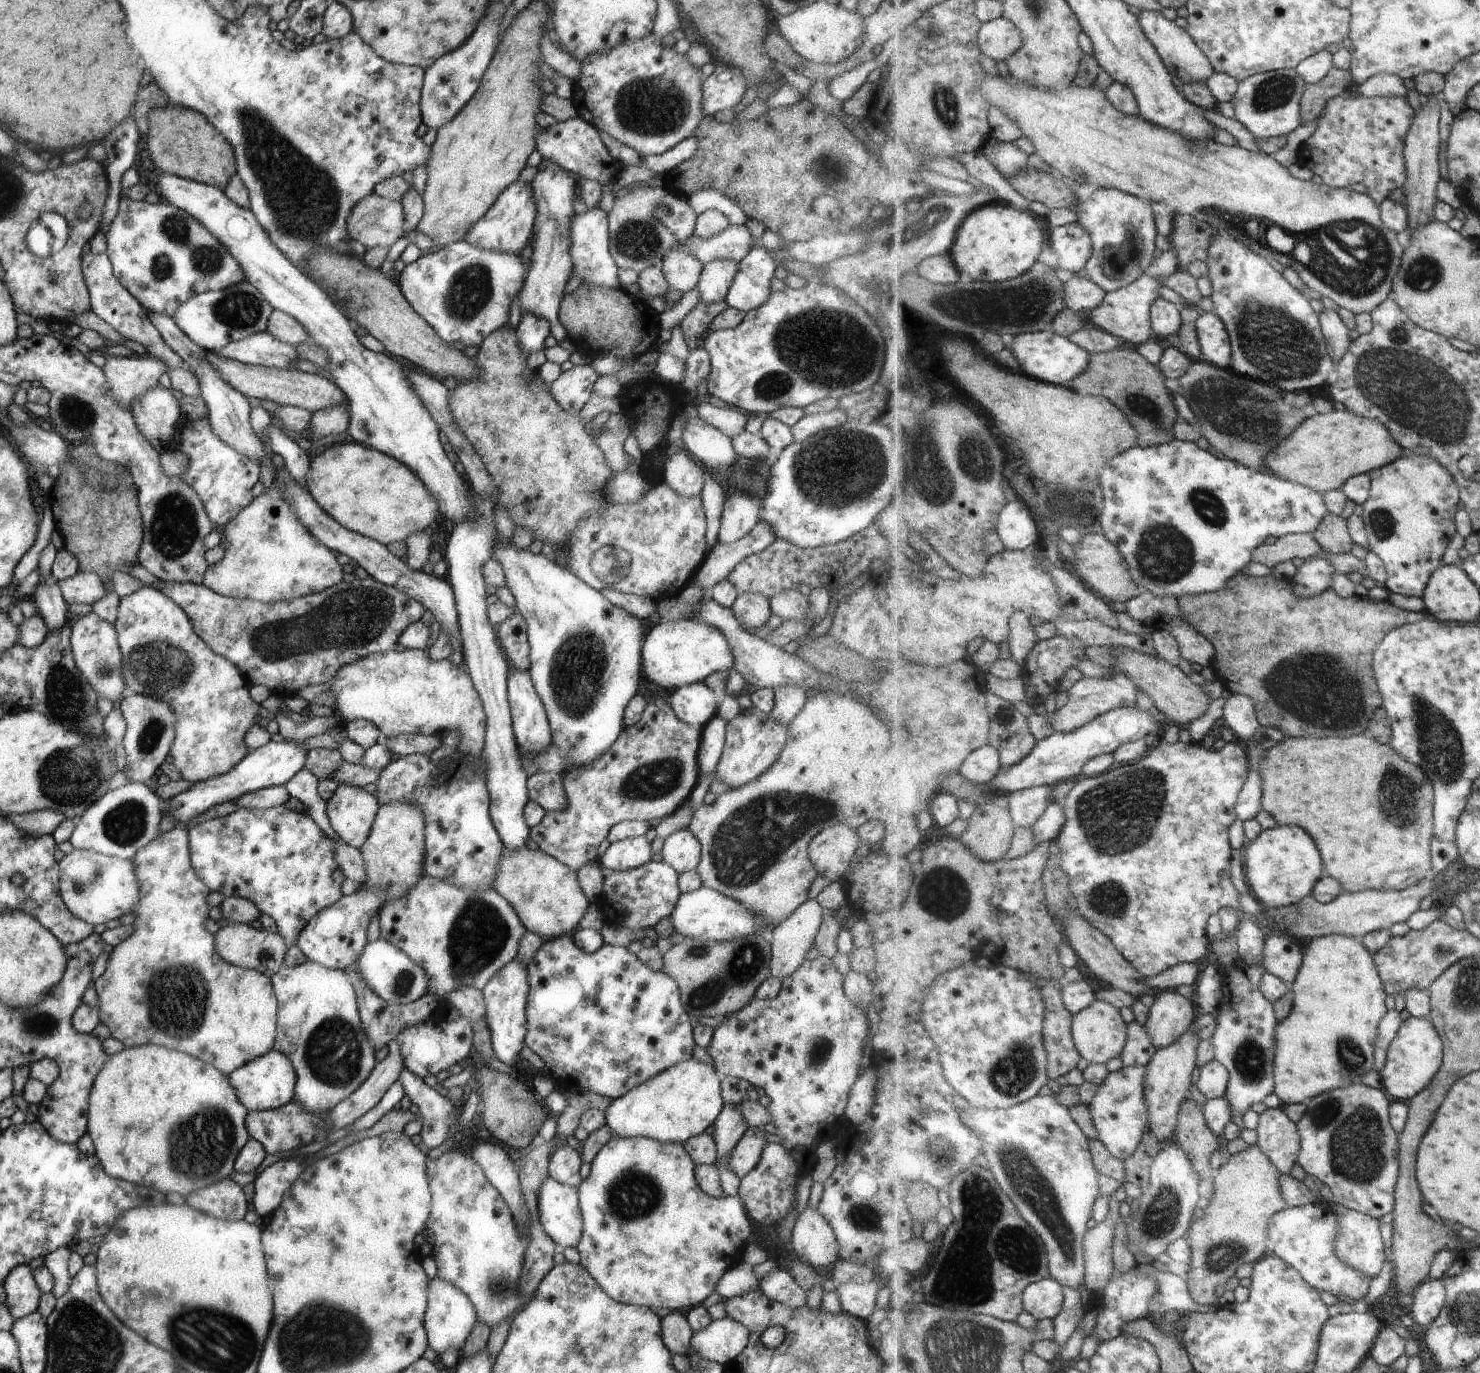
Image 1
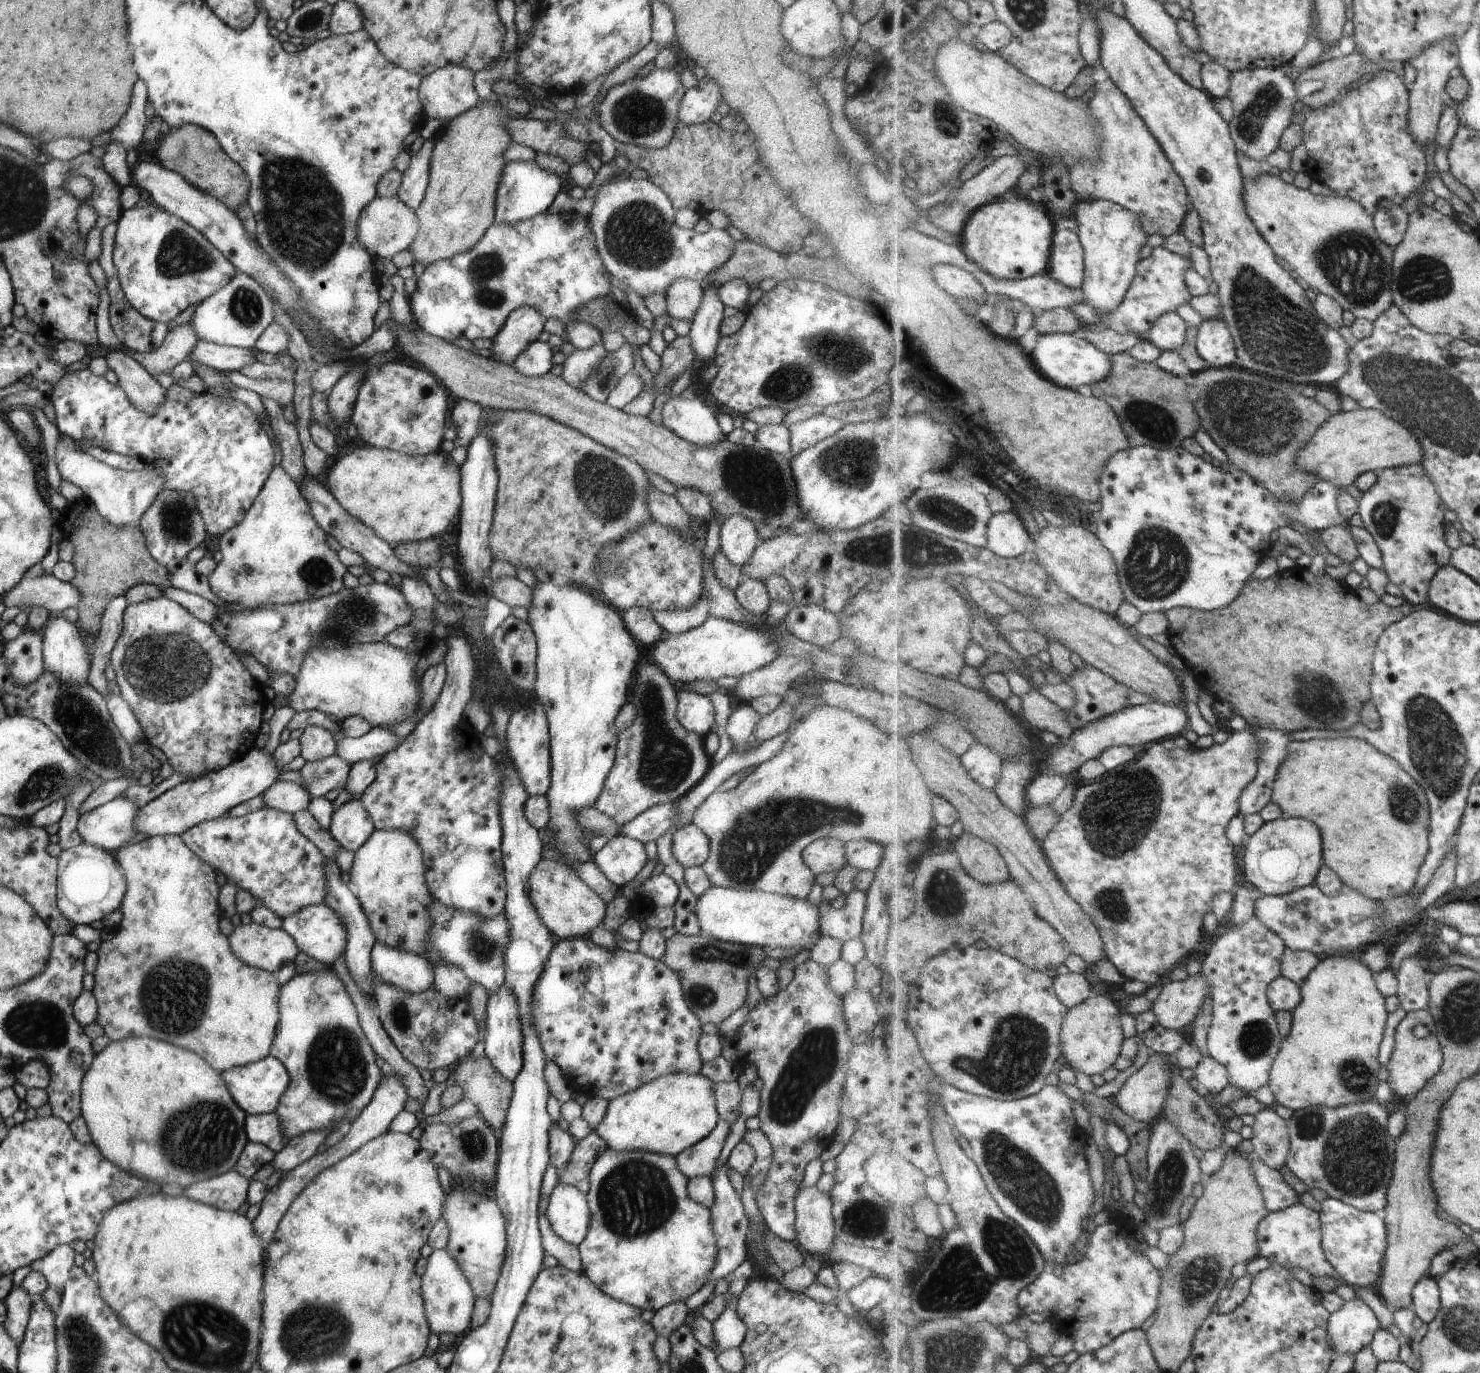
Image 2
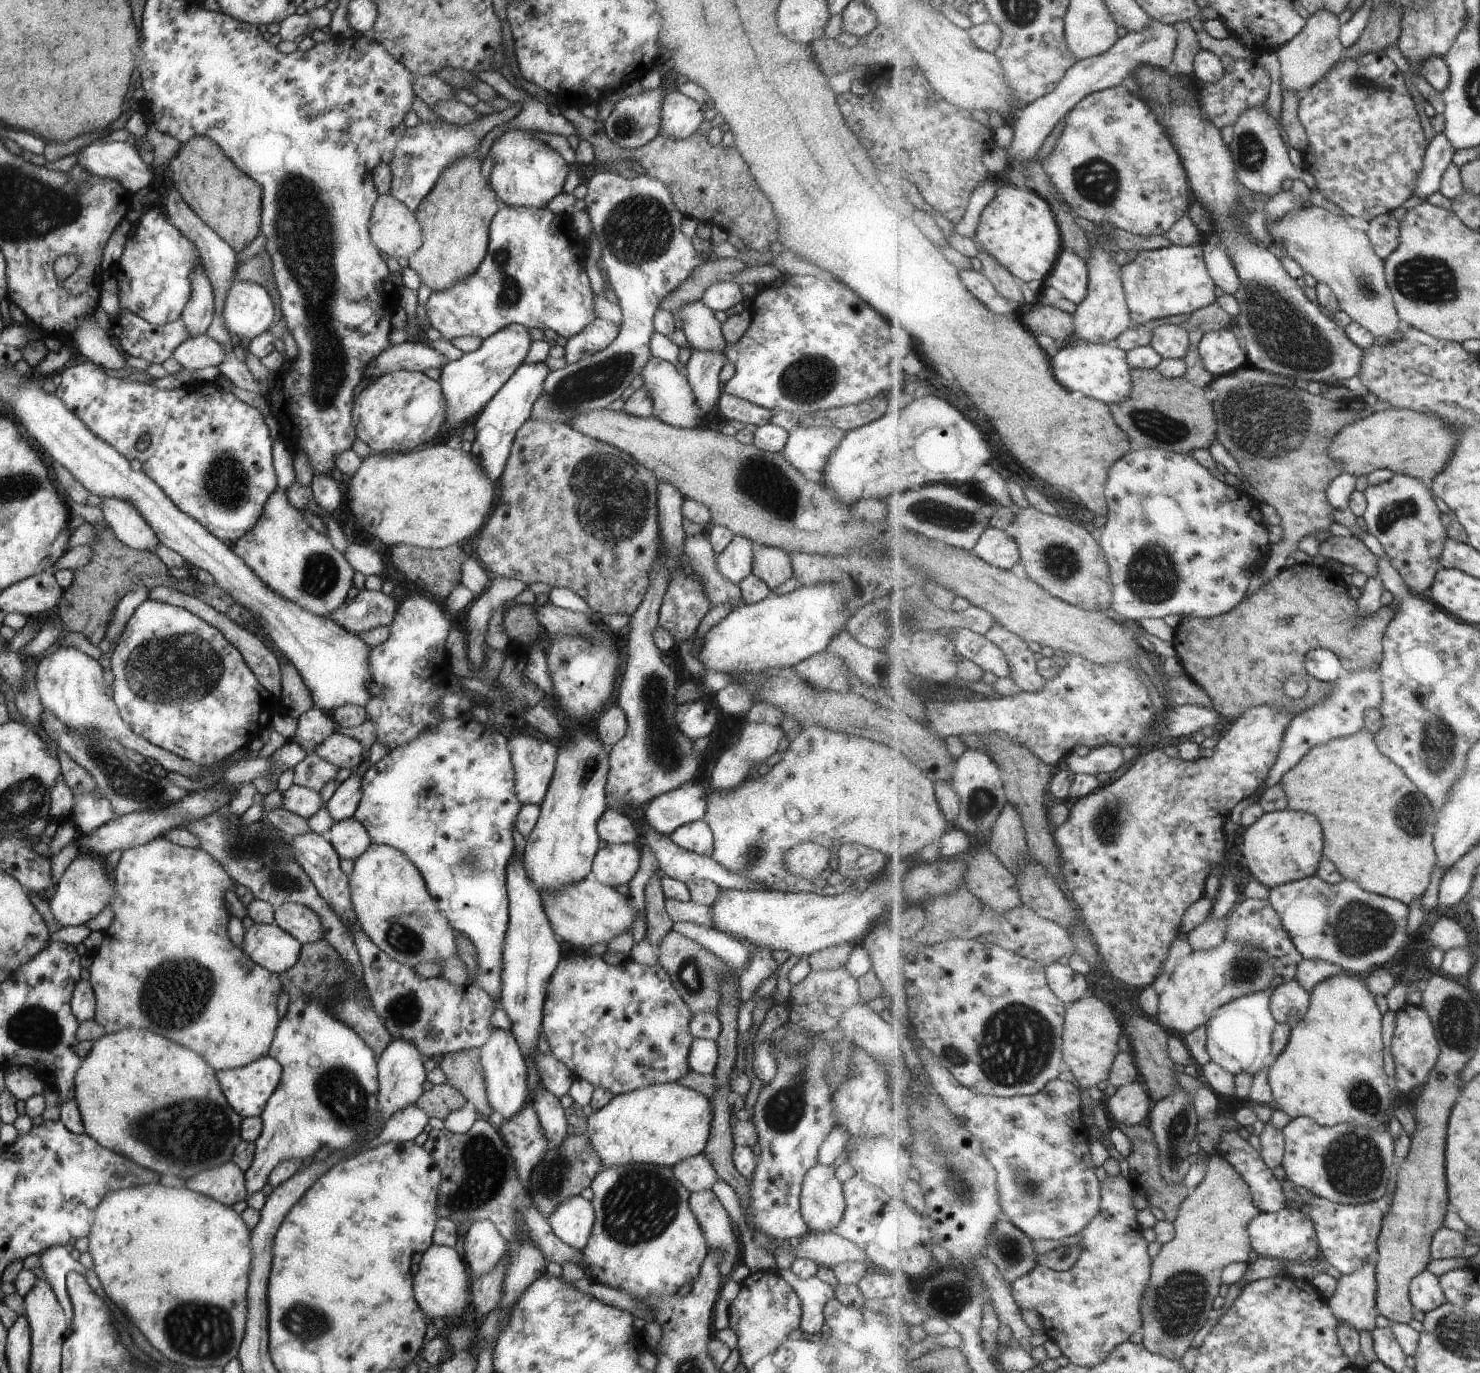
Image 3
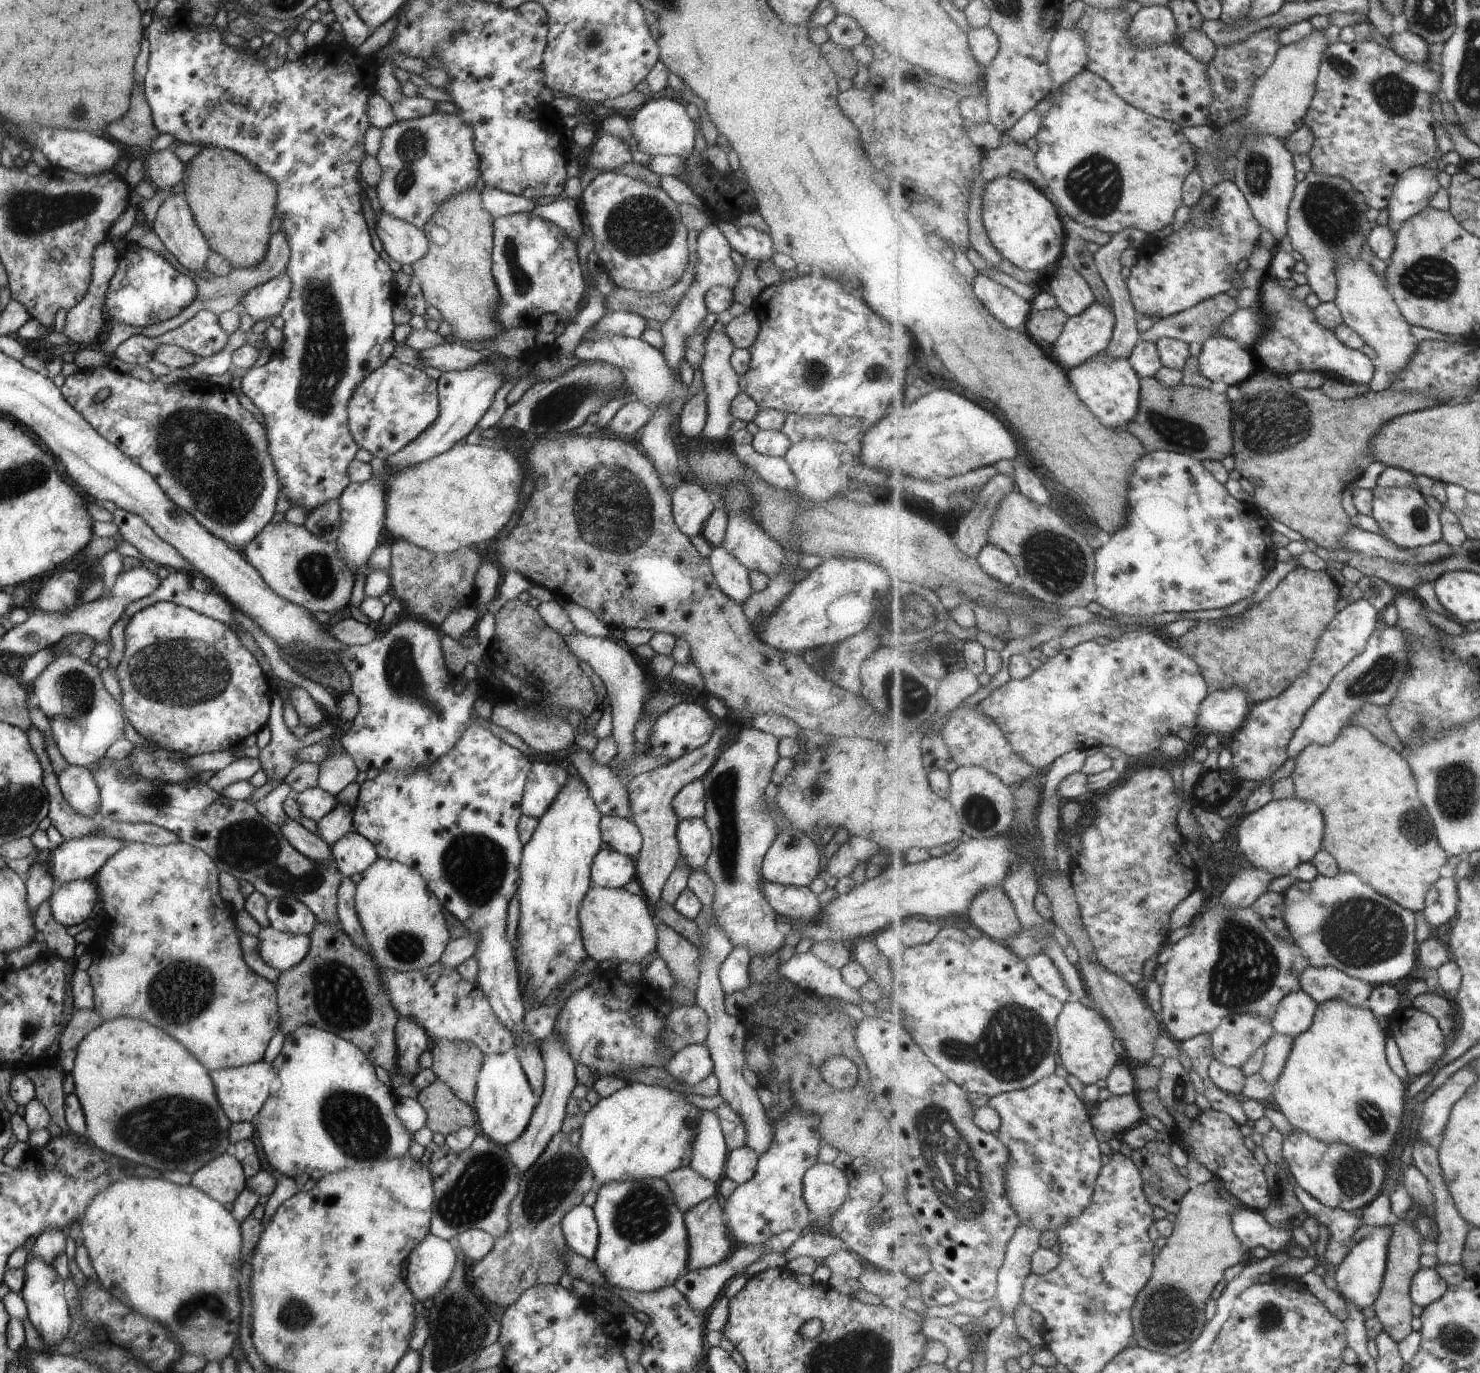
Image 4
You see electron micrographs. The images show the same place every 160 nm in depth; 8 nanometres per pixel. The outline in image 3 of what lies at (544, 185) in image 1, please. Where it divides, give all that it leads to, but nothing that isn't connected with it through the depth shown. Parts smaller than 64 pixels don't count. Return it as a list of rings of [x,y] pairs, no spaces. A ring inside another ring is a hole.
[[[511,323],[482,339],[476,350],[463,353],[461,358],[447,361],[442,366],[438,381],[445,399],[444,421],[436,441],[445,441],[455,428],[462,428],[475,420],[487,400],[503,386],[523,362],[531,342],[526,326]]]

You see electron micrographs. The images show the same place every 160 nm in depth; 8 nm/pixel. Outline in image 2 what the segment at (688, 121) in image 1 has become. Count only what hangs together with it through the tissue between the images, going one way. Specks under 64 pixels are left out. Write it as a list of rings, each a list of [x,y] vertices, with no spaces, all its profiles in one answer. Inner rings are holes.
[[[671,66],[653,68],[641,78],[634,76],[631,80],[611,86],[603,100],[595,106],[599,126],[615,140],[615,143],[647,149],[665,146],[673,135],[673,130],[678,126],[677,104],[686,90],[681,86],[679,76],[680,74]]]

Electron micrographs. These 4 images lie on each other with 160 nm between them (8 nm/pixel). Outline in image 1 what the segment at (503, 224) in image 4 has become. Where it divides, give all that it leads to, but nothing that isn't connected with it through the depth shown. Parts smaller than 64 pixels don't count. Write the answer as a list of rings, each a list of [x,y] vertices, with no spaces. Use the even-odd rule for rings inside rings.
[[[593,207],[583,215],[571,217],[568,227],[568,253],[572,275],[581,276],[584,285],[601,285],[605,288],[620,288],[617,266],[608,251],[608,220],[601,209]],[[457,240],[455,243],[449,243],[441,247],[439,250],[435,250],[433,253],[425,253],[421,255],[414,262],[406,264],[400,271],[398,287],[403,295],[403,298],[408,302],[408,305],[421,317],[423,320],[431,326],[435,331],[435,334],[444,340],[445,342],[460,342],[464,347],[477,346],[489,333],[492,333],[495,329],[503,326],[507,323],[507,316],[509,312],[509,304],[513,296],[520,292],[520,288],[523,284],[525,274],[525,268],[523,262],[520,260],[519,255],[513,255],[512,253],[503,253],[502,251],[489,251],[488,249],[480,249],[472,244],[466,243],[463,240]]]

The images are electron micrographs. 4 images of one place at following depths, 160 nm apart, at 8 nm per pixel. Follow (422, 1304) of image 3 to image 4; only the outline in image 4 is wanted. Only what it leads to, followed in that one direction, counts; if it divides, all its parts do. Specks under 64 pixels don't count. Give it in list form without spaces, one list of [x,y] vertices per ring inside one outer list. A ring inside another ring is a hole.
[[[431,1233],[408,1254],[407,1274],[403,1278],[415,1300],[431,1302],[451,1276],[457,1252],[447,1239]]]

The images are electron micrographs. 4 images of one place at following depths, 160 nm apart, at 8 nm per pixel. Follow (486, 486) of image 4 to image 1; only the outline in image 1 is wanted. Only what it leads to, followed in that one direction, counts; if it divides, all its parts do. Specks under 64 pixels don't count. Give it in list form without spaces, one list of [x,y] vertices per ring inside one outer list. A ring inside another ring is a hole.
[[[355,441],[331,443],[328,447],[323,447],[322,453],[310,457],[309,464],[307,486],[311,498],[335,522],[353,533],[386,546],[395,541],[403,541],[412,532],[427,529],[429,524],[435,524],[435,515],[439,514],[438,502],[411,469],[385,453]]]

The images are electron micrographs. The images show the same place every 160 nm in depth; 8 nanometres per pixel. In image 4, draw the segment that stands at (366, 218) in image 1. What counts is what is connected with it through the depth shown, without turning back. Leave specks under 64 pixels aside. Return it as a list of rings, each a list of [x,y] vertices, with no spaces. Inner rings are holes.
[[[381,210],[374,224],[382,249],[400,265],[411,264],[428,249],[429,239],[422,229]]]

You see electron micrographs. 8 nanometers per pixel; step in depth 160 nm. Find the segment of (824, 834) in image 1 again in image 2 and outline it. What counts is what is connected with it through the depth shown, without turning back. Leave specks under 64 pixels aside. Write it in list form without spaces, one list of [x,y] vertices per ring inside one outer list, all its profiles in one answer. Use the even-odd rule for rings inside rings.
[[[835,838],[813,840],[801,850],[800,858],[813,875],[833,872],[845,866],[843,844]]]

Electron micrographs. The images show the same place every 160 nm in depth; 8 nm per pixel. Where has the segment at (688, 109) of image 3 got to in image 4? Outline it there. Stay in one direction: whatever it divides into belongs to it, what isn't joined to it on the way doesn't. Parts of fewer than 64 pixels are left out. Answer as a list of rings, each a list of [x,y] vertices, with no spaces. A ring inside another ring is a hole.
[[[649,97],[628,119],[628,128],[631,138],[636,145],[646,146],[646,154],[653,155],[677,155],[683,158],[694,148],[693,136],[696,132],[696,125],[689,118],[685,107],[669,98]]]

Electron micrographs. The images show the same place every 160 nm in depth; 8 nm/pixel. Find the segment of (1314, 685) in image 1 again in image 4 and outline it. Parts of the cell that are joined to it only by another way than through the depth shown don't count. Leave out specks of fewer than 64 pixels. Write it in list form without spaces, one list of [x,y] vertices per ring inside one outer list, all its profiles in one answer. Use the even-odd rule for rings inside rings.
[[[1297,566],[1253,608],[1255,612],[1242,613],[1229,636],[1226,629],[1201,619],[1177,640],[1179,649],[1199,665],[1211,693],[1243,688],[1253,703],[1280,697],[1306,673],[1314,660],[1323,633],[1340,613],[1337,602],[1342,596],[1341,590],[1329,571]],[[1236,625],[1238,632],[1233,630]]]

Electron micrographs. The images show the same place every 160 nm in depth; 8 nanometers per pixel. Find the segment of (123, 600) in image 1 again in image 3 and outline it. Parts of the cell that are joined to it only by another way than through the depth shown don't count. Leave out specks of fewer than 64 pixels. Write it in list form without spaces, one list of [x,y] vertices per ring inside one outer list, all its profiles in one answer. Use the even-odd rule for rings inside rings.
[[[145,600],[135,607],[135,610],[124,624],[118,642],[112,650],[110,670],[114,676],[112,701],[118,708],[119,716],[123,719],[123,722],[128,724],[129,728],[139,738],[158,746],[160,749],[166,750],[168,753],[173,753],[176,757],[201,767],[224,760],[226,756],[235,752],[235,750],[247,749],[249,743],[269,726],[270,717],[274,712],[280,710],[279,699],[268,693],[257,682],[256,676],[248,669],[241,653],[234,646],[231,646],[231,643],[223,636],[222,632],[219,632],[214,626],[207,624],[204,620],[192,615],[191,612],[168,605],[167,603]]]

